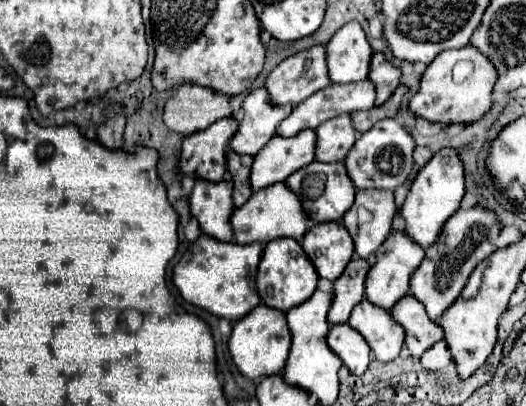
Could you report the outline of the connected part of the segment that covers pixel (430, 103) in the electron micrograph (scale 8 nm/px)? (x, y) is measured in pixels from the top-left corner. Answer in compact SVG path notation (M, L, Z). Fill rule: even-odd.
M472 44L466 48L460 48L460 50L446 50L444 54L438 54L438 58L428 64L428 68L422 76L422 82L420 82L420 90L410 100L410 110L416 116L426 118L430 122L470 124L474 120L480 120L492 108L494 84L496 84L496 68L492 66L492 62L488 62L488 58L484 58L484 54L480 54L480 50L474 50ZM458 60L472 60L476 64L472 76L460 84L456 84L452 80L452 68Z

